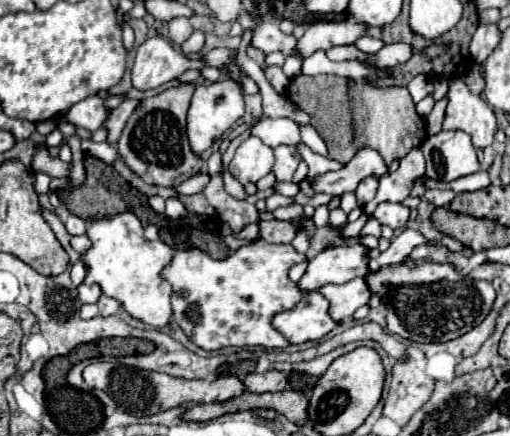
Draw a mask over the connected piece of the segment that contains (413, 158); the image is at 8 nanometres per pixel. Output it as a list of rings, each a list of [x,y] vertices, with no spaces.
[[[416,147],[410,151],[410,154],[407,154],[400,160],[396,171],[381,178],[374,200],[364,206],[368,222],[364,224],[360,236],[372,234],[372,236],[380,238],[380,230],[382,228],[380,228],[378,222],[374,222],[374,216],[372,216],[376,206],[384,201],[392,203],[402,202],[410,195],[415,179],[424,176],[425,171],[423,152],[420,147]]]

